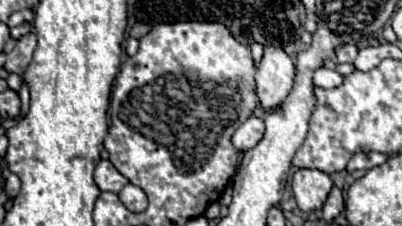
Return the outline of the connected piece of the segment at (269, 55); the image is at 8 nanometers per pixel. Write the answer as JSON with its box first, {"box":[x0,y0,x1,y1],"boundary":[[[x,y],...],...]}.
{"box":[255,47,295,113],"boundary":[[[265,47],[263,59],[259,63],[255,83],[257,83],[257,97],[265,113],[275,113],[279,105],[291,93],[295,81],[295,65],[291,57],[277,47]]]}

